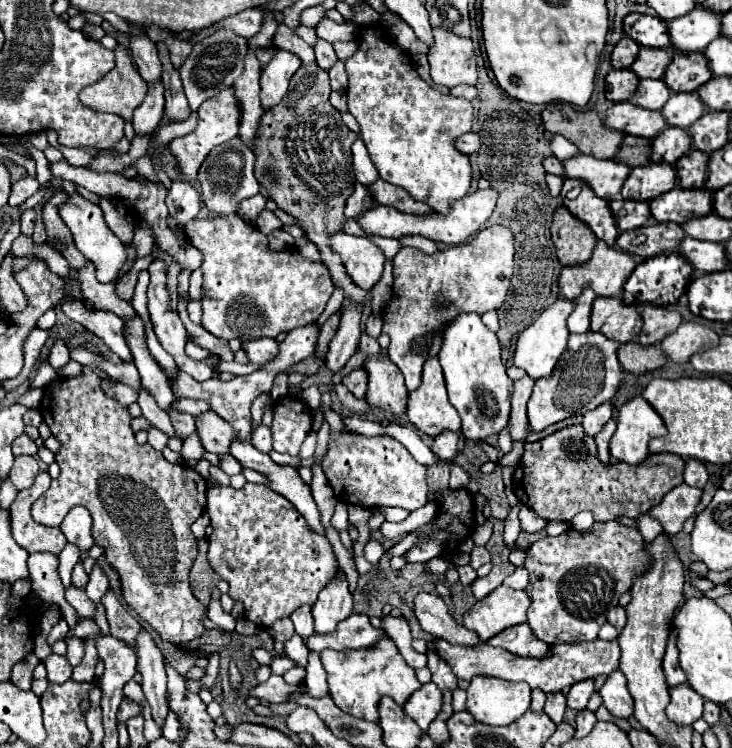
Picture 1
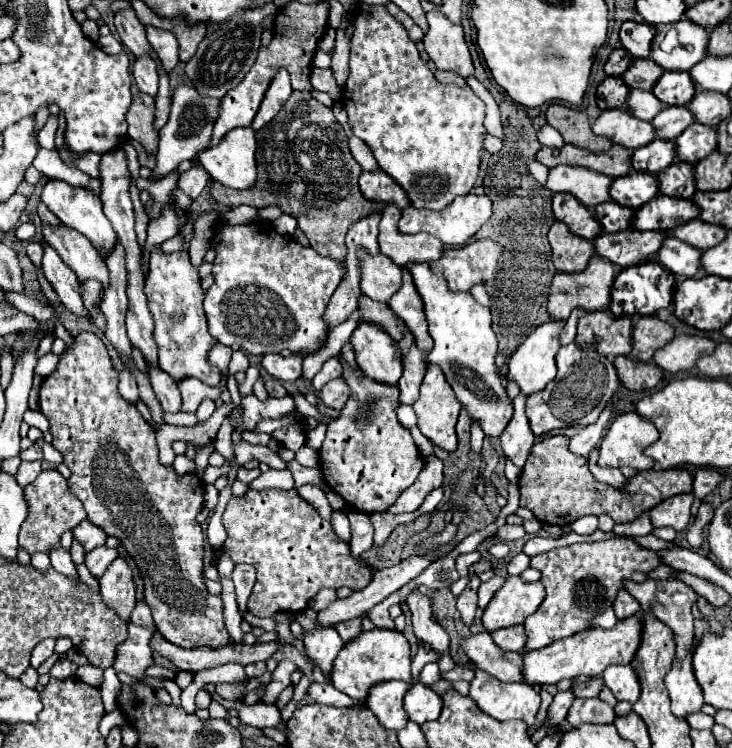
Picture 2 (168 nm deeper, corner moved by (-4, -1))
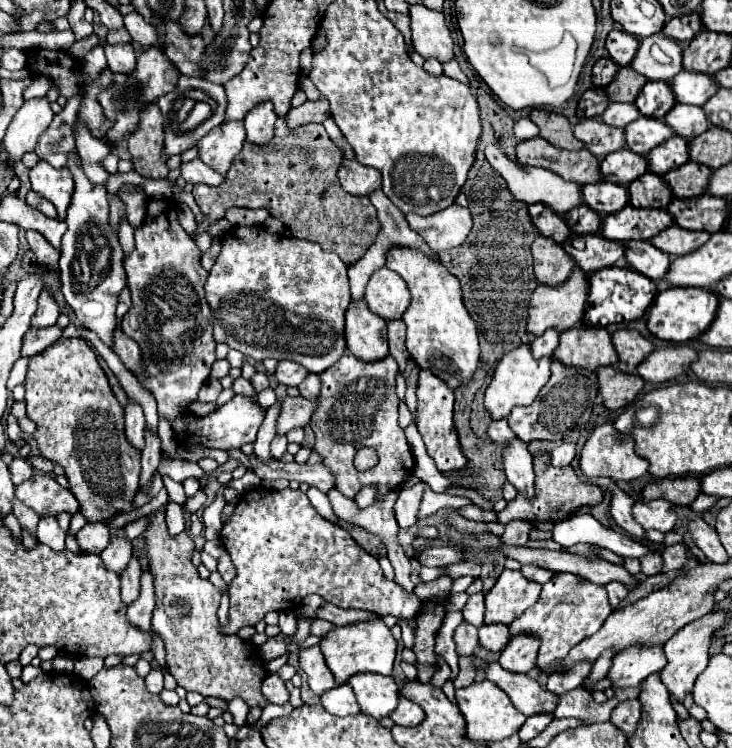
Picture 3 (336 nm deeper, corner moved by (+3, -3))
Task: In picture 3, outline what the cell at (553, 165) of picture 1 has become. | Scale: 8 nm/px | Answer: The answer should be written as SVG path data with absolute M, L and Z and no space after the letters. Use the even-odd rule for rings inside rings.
M541 137L525 139L515 147L519 165L533 165L549 169L567 181L585 185L599 181L599 161L587 149L565 151L557 149Z

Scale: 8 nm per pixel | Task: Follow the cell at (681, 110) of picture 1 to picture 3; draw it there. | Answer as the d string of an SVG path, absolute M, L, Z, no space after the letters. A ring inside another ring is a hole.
M641 115L641 119L635 119L633 123L629 123L629 127L625 127L627 149L639 155L647 155L653 147L661 145L669 137L673 137L673 131L661 119Z

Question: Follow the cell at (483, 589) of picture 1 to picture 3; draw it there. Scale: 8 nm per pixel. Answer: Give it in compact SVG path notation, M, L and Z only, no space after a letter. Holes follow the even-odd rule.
M475 593L469 597L467 605L463 607L463 617L467 623L475 625L475 627L481 627L483 625L483 611L485 611L485 605L483 605L483 593Z

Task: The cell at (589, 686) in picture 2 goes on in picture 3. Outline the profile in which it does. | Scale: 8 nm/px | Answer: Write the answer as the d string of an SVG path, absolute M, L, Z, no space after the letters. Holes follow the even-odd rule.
M489 663L485 673L489 681L493 681L499 689L503 689L509 695L511 703L525 717L537 713L553 713L557 705L557 695L541 689L541 685L533 677L525 673L509 673L499 663Z

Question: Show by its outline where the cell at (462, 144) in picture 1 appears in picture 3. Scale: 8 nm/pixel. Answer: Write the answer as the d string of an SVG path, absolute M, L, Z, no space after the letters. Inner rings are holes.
M489 145L489 147L485 149L485 157L487 157L489 165L505 179L507 189L511 191L511 195L513 195L517 201L523 201L523 203L527 203L527 205L531 205L531 203L543 203L545 207L553 209L557 215L565 215L569 209L581 205L581 185L579 185L579 183L565 181L565 179L561 179L559 175L555 175L553 171L549 171L549 169L517 165L515 161L507 159L507 157L499 151L497 145Z

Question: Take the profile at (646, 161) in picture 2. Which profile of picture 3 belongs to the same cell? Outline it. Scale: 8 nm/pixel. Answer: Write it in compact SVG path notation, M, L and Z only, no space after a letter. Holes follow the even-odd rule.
M621 149L617 153L609 153L601 161L599 171L601 171L601 181L629 185L631 181L647 173L647 159L629 149Z

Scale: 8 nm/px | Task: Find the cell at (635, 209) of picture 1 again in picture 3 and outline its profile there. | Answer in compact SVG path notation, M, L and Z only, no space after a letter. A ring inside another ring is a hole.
M579 205L575 207L573 211L567 211L565 213L565 221L569 225L569 229L577 235L585 235L585 233L599 233L599 225L601 225L601 217L591 211L589 207L585 205Z

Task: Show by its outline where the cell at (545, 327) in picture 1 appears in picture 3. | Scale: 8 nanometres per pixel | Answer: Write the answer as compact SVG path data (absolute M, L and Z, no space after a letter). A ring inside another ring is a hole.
M521 345L517 347L517 351L511 351L507 355L503 355L503 359L497 363L495 367L495 373L493 373L493 379L485 391L485 409L491 413L491 419L505 419L511 409L515 405L531 405L537 397L537 393L541 391L541 387L549 381L549 365L551 365L551 359L543 357L539 361L535 361L531 357L531 351L529 351L529 345Z

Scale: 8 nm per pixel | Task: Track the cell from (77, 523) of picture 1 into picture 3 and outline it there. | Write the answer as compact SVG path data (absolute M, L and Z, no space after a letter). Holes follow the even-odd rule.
M87 523L77 533L77 543L81 551L101 555L101 551L109 545L109 523Z

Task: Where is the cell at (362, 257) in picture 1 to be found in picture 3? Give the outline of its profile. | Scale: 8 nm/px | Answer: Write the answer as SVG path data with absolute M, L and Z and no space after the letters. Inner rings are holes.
M383 267L371 275L365 287L365 299L369 309L381 319L401 319L409 307L409 289L397 273Z

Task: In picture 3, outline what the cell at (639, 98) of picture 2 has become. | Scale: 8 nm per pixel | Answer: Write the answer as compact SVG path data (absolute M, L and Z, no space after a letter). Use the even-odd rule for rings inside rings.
M609 103L607 111L601 113L601 121L611 125L611 127L627 127L631 121L639 117L639 111L635 103Z

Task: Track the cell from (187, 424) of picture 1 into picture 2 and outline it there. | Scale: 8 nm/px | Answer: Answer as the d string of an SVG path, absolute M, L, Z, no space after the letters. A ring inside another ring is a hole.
M148 369L150 371L150 383L152 389L162 405L162 411L166 413L180 413L182 411L182 399L180 399L180 391L176 387L176 383L172 381L172 377L168 377L168 373L160 371L160 369Z

